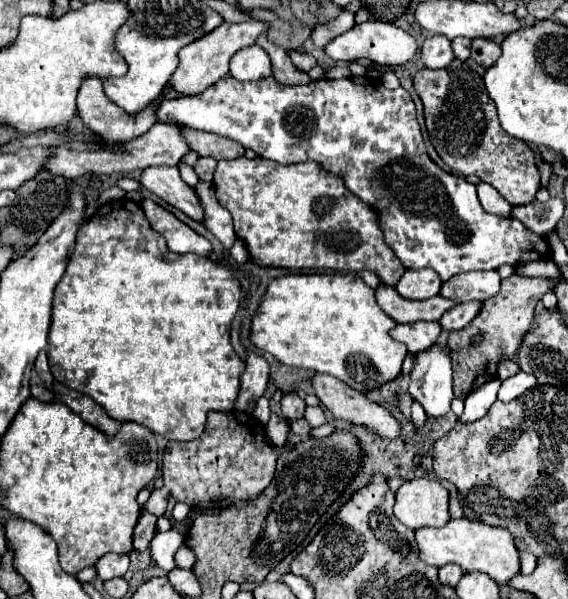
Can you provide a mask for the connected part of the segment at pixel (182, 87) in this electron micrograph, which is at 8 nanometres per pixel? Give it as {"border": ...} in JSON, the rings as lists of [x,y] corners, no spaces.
{"border":[[[222,22],[214,32],[206,34],[204,38],[200,40],[194,40],[192,44],[184,46],[180,50],[180,64],[178,68],[174,70],[174,74],[170,76],[170,86],[174,92],[186,96],[186,94],[200,94],[204,92],[208,86],[216,84],[220,78],[228,76],[228,62],[230,58],[246,48],[246,46],[252,46],[256,42],[256,38],[268,30],[268,24],[266,22],[244,22],[244,24],[230,24],[230,22]]]}

